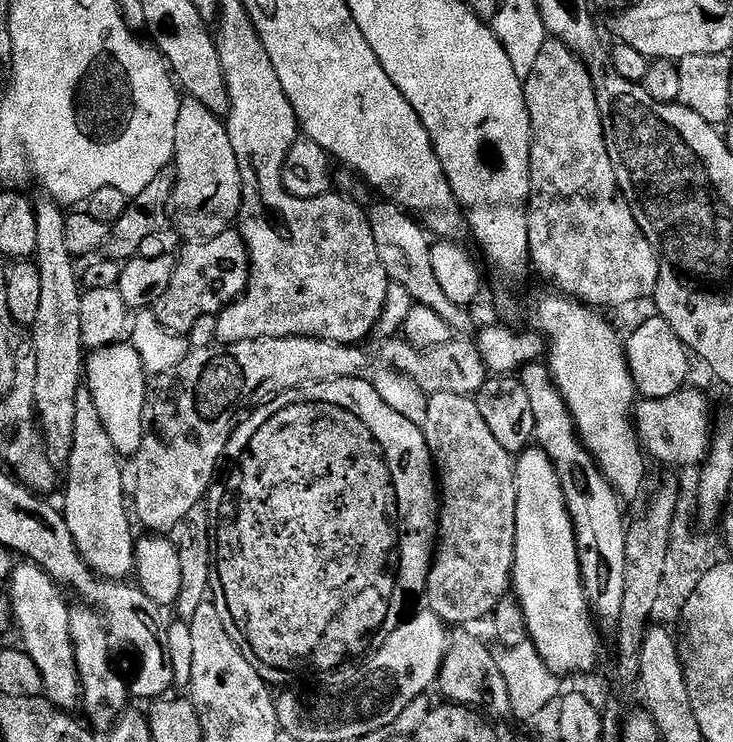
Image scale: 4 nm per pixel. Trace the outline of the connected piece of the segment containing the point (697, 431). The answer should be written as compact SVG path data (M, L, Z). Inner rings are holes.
M685 386L666 398L637 399L634 405L634 423L636 435L649 457L657 456L676 468L691 464L703 465L708 447L712 444L714 419L712 420L712 408L708 405L707 398L698 389Z

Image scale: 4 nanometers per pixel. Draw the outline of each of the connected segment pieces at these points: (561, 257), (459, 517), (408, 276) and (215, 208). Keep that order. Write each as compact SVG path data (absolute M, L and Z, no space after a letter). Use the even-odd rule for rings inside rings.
M550 38L542 46L538 54L534 70L530 70L530 78L523 81L526 110L530 114L532 127L532 145L530 146L530 194L528 195L528 255L533 269L537 268L552 284L557 284L559 291L565 296L571 296L597 309L613 310L621 306L622 302L635 299L655 297L658 278L660 277L660 257L656 255L656 248L642 234L638 222L628 205L628 199L620 192L620 187L614 174L614 166L610 162L610 154L606 150L606 138L602 130L602 114L598 110L598 98L594 94L594 82L590 78L588 68L576 53L572 52L560 40Z
M434 394L428 396L428 408L423 429L438 477L440 523L432 568L428 572L426 608L445 625L468 624L483 616L491 617L512 583L512 563L516 553L516 466L513 453L502 450L494 434L490 434L490 426L486 426L482 414L478 414L473 397Z
M379 202L367 209L370 230L374 234L374 246L378 246L378 258L386 270L389 281L403 285L415 304L432 308L442 317L455 333L466 334L472 326L471 312L467 307L446 298L442 286L434 276L430 250L432 242L429 233L405 209L391 202Z
M185 95L178 110L178 126L174 126L174 171L176 173L176 189L172 199L174 228L181 232L188 242L209 240L218 234L229 231L237 223L242 206L242 174L238 170L238 158L234 154L234 146L230 146L230 134L227 123L216 116L202 102L193 96Z

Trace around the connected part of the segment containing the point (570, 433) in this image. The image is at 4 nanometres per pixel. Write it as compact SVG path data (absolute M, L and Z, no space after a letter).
M540 362L528 364L520 369L518 379L530 398L530 406L534 406L535 443L550 457L562 482L576 531L576 550L588 606L603 627L605 624L610 630L615 629L622 614L622 594L626 590L626 519L620 513L622 501L576 435L576 424L547 367Z

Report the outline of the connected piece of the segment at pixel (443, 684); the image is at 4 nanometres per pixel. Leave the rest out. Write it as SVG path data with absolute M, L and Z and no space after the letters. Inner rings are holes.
M460 636L451 641L444 665L440 667L438 688L445 692L451 703L471 706L485 717L507 717L511 713L510 695L507 693L506 681L499 669L499 662L476 636Z

